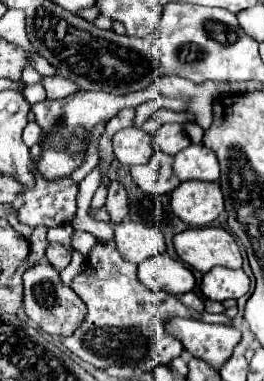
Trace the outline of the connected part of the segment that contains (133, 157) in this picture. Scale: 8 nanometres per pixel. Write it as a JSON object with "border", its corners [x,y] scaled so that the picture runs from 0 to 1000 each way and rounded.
{"border":[[[519,333],[458,339],[428,360],[428,402],[451,428],[489,438],[549,428],[580,407],[580,354]]]}

